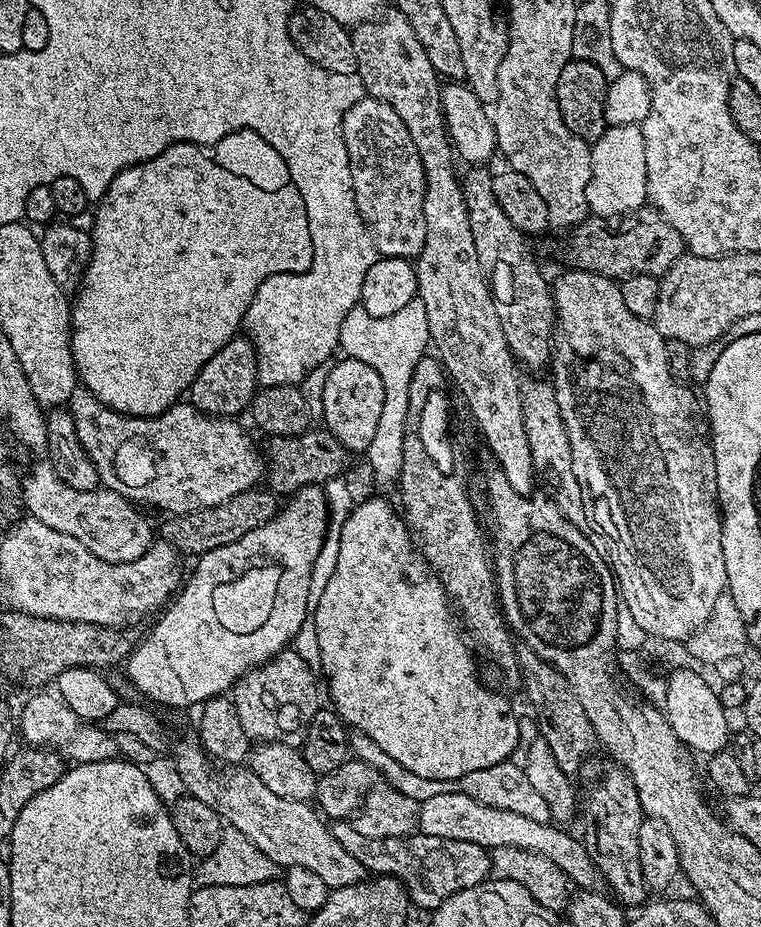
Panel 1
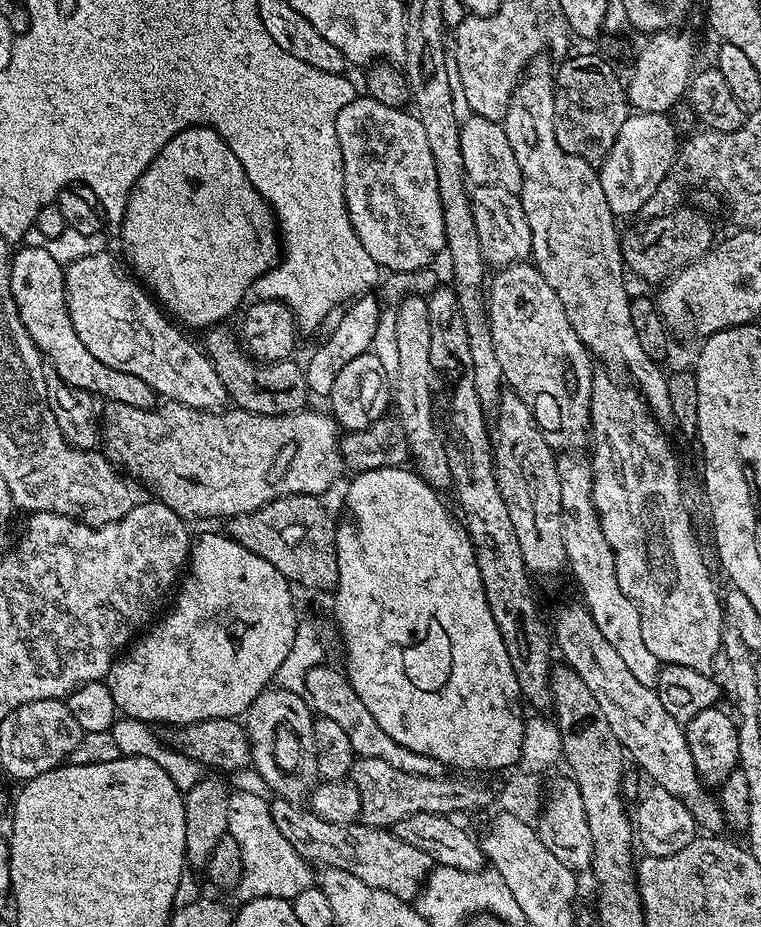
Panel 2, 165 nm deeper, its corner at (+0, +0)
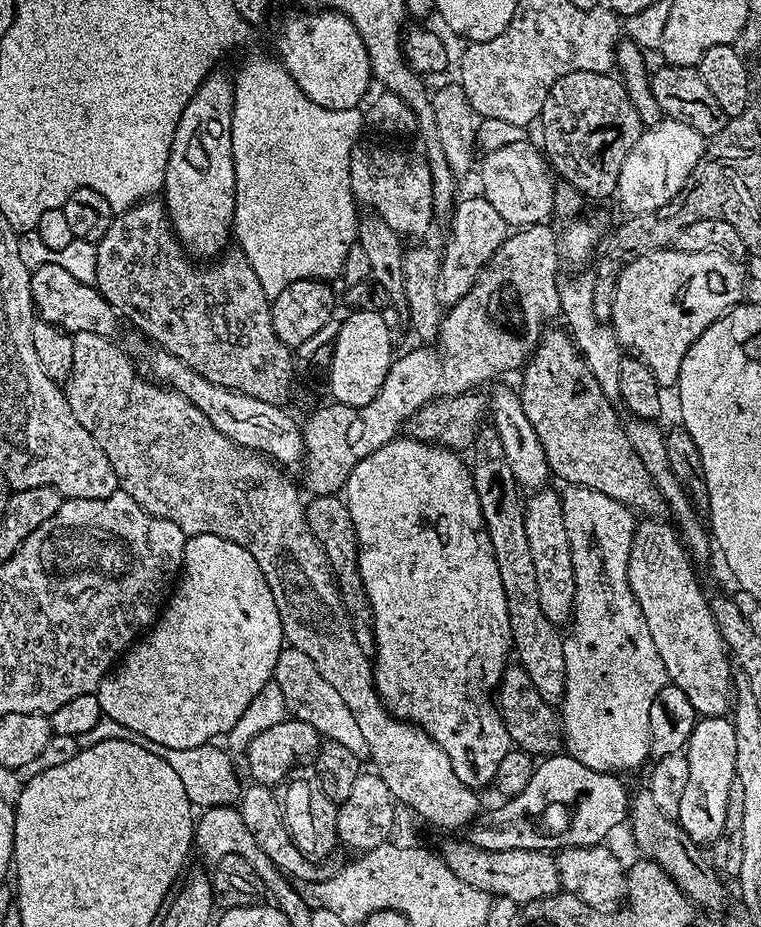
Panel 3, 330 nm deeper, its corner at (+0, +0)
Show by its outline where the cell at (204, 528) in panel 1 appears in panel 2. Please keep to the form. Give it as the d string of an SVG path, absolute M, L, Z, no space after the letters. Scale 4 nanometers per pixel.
M320 496L278 498L258 510L231 517L226 535L269 560L293 585L331 593L338 582L337 521L322 501Z

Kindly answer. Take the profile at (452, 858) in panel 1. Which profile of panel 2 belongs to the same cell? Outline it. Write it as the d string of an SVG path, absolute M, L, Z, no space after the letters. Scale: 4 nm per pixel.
M273 799L271 807L278 833L290 842L302 859L309 862L317 860L317 865L346 870L354 874L354 878L362 878L366 886L386 890L399 900L415 901L434 867L430 854L423 853L415 846L408 846L393 836L391 831L369 828L363 822L331 824L318 818L307 807L291 804L289 800Z

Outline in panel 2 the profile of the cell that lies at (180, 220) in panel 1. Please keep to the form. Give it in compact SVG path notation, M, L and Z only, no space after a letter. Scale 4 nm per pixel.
M184 128L174 138L170 138L170 142L166 142L166 146L162 146L162 150L156 155L154 162L150 162L148 169L141 174L138 182L132 188L124 215L124 225L118 229L118 236L124 239L124 252L128 255L129 260L127 263L130 265L131 271L138 277L139 283L173 317L184 316L185 322L190 327L200 328L199 330L207 330L227 321L224 319L236 307L239 309L245 303L244 295L250 292L256 279L271 270L274 262L279 261L282 256L282 236L274 227L273 209L265 203L263 197L257 196L254 186L251 185L250 179L247 178L247 174L243 170L242 162L238 162L238 158L234 158L234 150L230 150L230 146L226 146L226 142L219 139L216 131L212 128Z

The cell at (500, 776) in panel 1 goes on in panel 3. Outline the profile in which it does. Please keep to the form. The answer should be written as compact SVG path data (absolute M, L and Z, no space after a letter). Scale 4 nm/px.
M291 646L281 648L274 680L282 690L289 717L306 722L315 732L320 733L324 740L342 742L342 746L346 746L346 750L351 750L356 756L364 758L369 755L366 740L362 736L361 727L355 722L354 715L342 702L338 691L322 678L322 674L306 654Z

